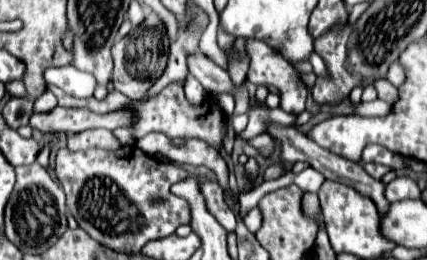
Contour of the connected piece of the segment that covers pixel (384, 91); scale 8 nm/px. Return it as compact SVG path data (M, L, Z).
M379 79L379 81L375 81L373 85L375 85L377 93L379 93L379 99L383 99L383 101L387 101L387 103L395 103L395 101L397 101L399 91L397 91L397 87L393 87L387 79Z

